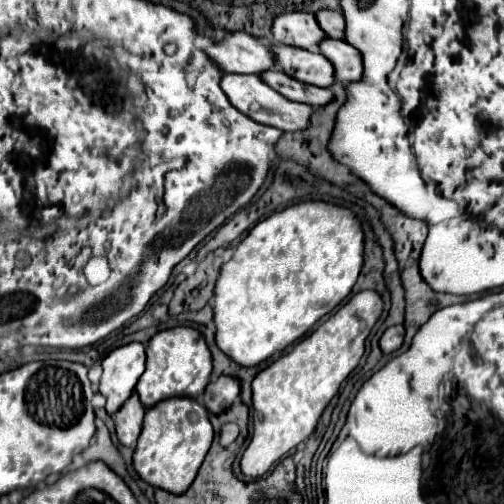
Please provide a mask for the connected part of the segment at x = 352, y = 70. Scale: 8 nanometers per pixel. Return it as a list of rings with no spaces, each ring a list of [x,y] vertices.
[[[327,38],[321,42],[321,52],[325,58],[329,58],[331,64],[335,64],[335,78],[339,82],[351,84],[361,80],[363,64],[361,64],[361,52],[357,52],[357,48],[353,48],[343,40]]]

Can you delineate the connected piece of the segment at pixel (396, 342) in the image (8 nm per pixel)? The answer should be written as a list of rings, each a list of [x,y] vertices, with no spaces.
[[[399,324],[399,326],[391,326],[385,330],[385,334],[381,336],[379,340],[379,346],[385,354],[389,352],[395,352],[401,344],[403,344],[403,336],[405,336],[405,328]]]

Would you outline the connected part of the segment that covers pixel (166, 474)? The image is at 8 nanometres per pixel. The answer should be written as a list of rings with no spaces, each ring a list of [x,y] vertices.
[[[177,396],[177,400],[163,400],[161,404],[147,408],[143,430],[133,454],[133,466],[137,474],[151,486],[183,494],[197,476],[211,442],[213,426],[203,404],[183,396]]]

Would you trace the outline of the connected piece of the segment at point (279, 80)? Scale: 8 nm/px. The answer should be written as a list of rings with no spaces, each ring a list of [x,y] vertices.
[[[269,70],[269,72],[263,72],[261,78],[271,88],[275,88],[277,92],[281,92],[285,98],[297,100],[297,102],[303,102],[303,104],[309,104],[313,108],[325,106],[325,104],[329,104],[335,98],[335,94],[329,88],[319,88],[319,86],[311,86],[311,84],[299,82],[299,80],[287,76],[283,72]]]

